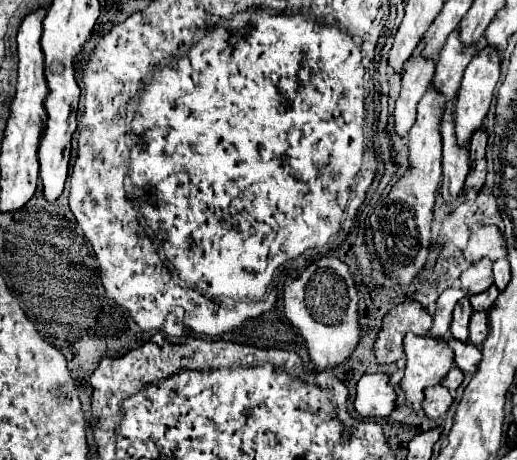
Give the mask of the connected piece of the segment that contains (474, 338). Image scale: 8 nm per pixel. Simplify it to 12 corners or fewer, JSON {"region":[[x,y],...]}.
{"region":[[486,312],[470,318],[470,342],[478,348],[488,336]]}

